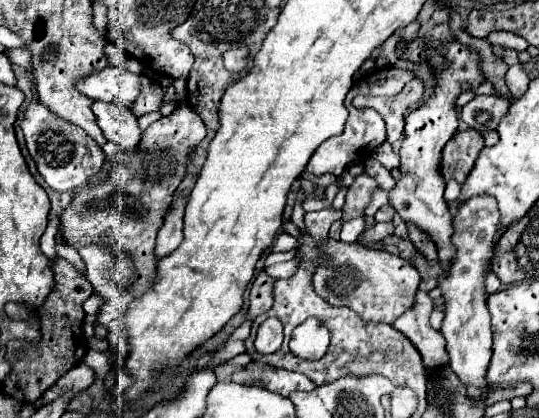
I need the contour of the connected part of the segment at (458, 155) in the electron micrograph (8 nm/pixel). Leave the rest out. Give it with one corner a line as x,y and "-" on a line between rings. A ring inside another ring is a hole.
465,130
457,132
451,140
449,146
445,146
443,162
441,162
441,172
445,180
455,178
459,184
465,182
469,172
473,170
479,152
485,148
483,134
477,130

